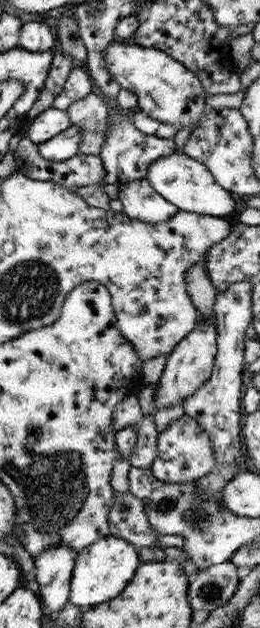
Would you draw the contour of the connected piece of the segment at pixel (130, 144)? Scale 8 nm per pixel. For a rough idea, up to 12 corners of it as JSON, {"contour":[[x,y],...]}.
{"contour":[[109,108],[99,159],[101,185],[147,177],[153,160],[177,151],[174,139],[136,129]]}

